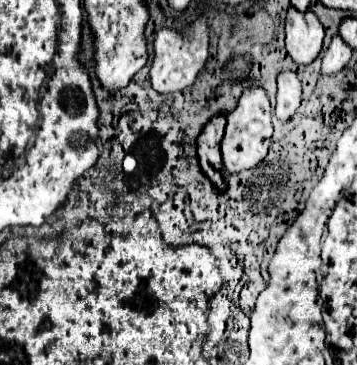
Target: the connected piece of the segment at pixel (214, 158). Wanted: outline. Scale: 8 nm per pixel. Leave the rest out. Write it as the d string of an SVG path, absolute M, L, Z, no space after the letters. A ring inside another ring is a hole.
M218 114L204 126L204 130L198 136L200 166L218 190L226 188L226 182L222 178L222 172L220 172L222 170L220 142L222 142L222 136L224 136L224 126L226 126L226 116Z

